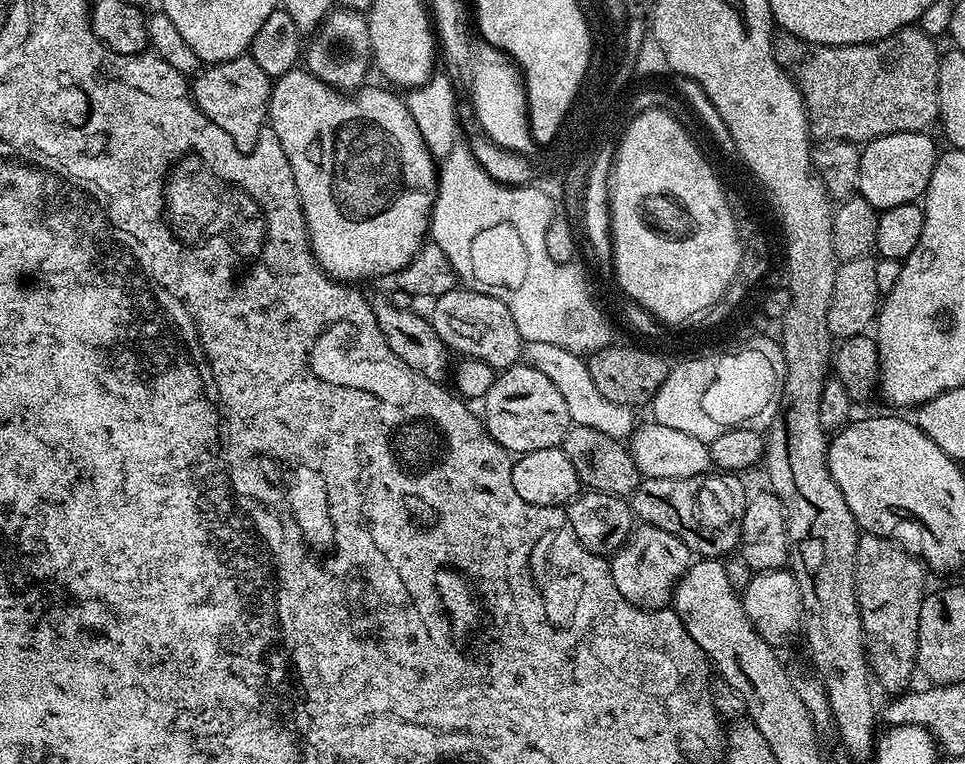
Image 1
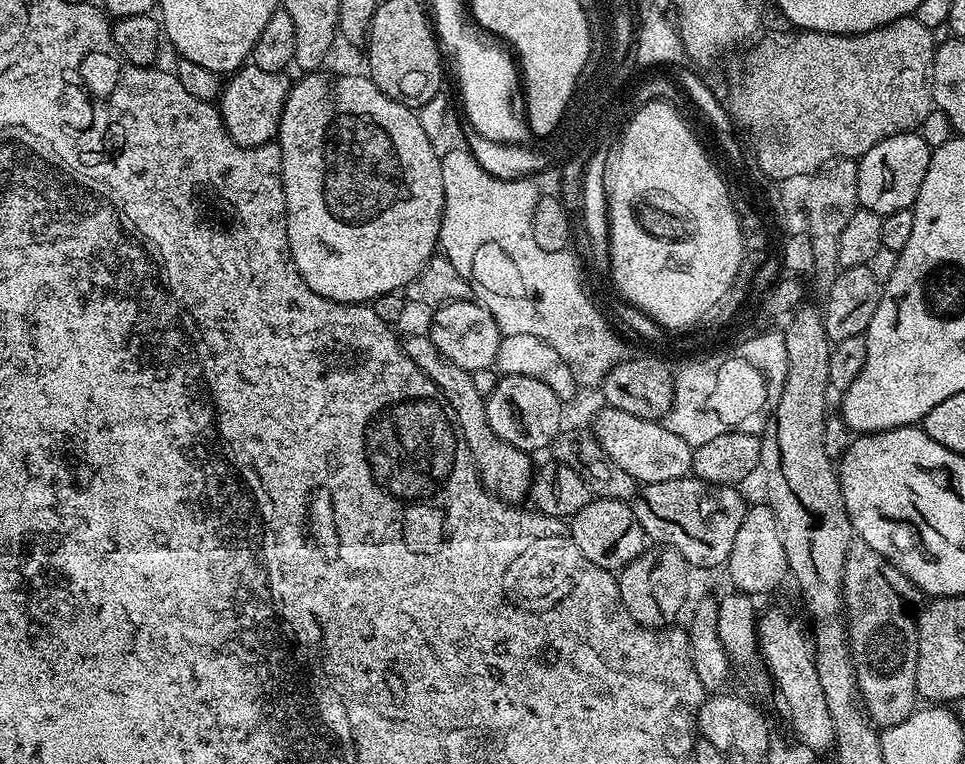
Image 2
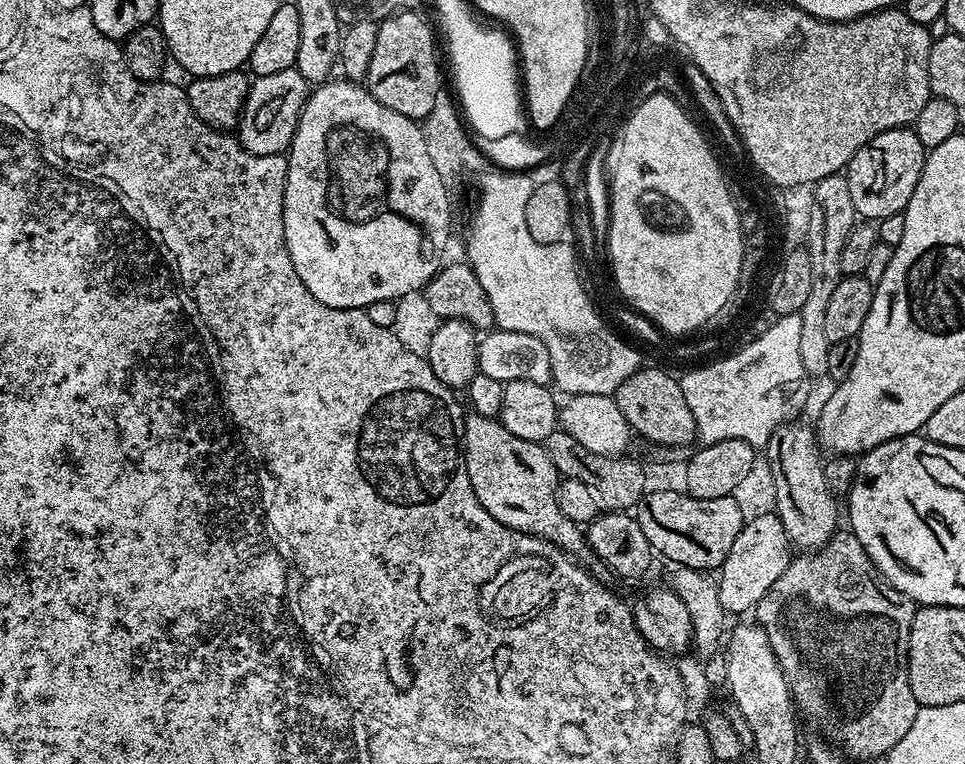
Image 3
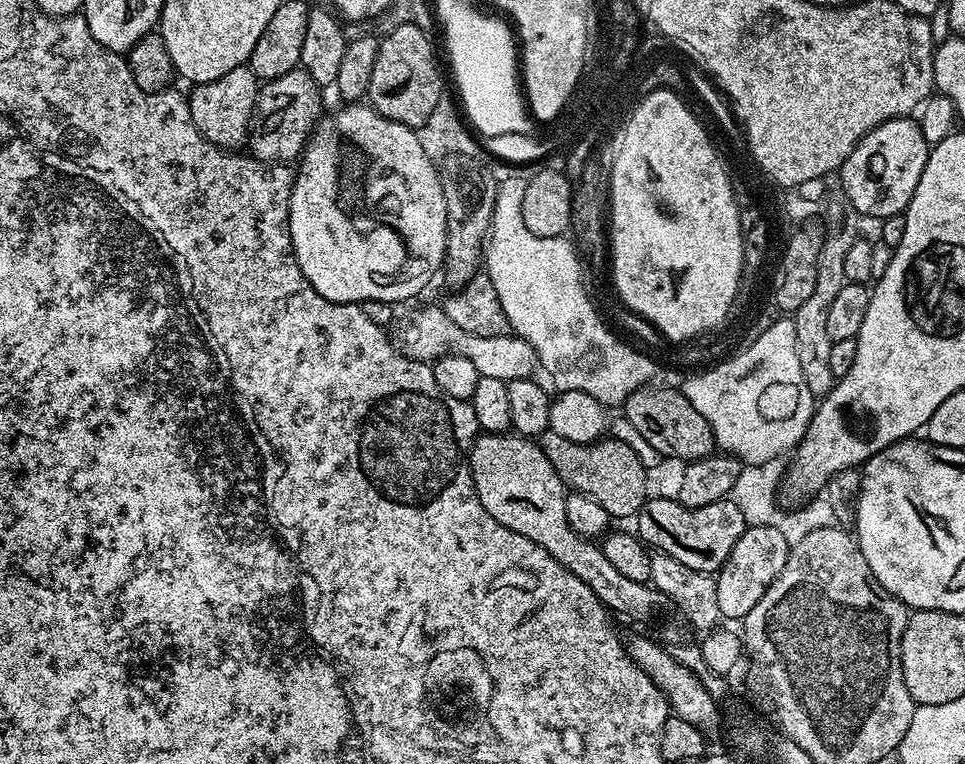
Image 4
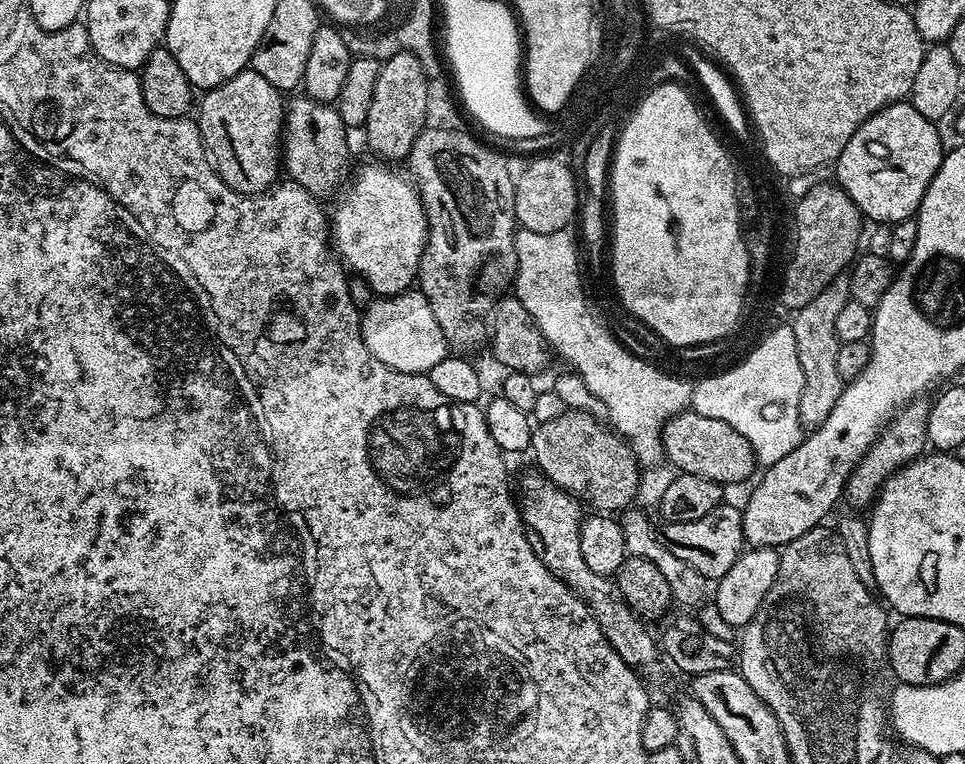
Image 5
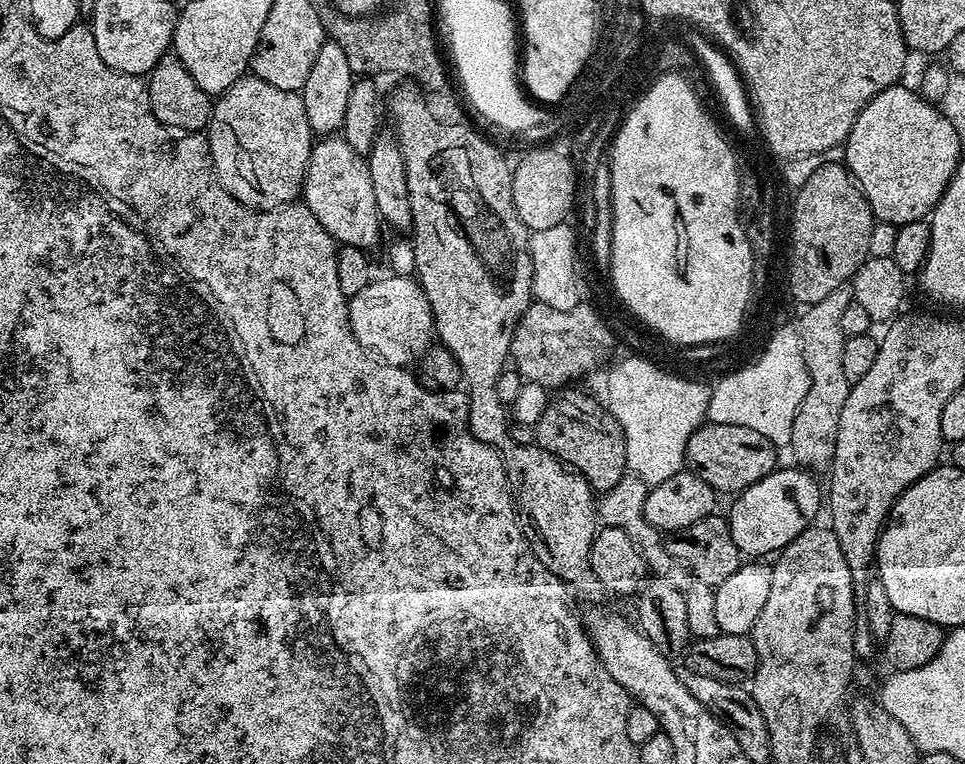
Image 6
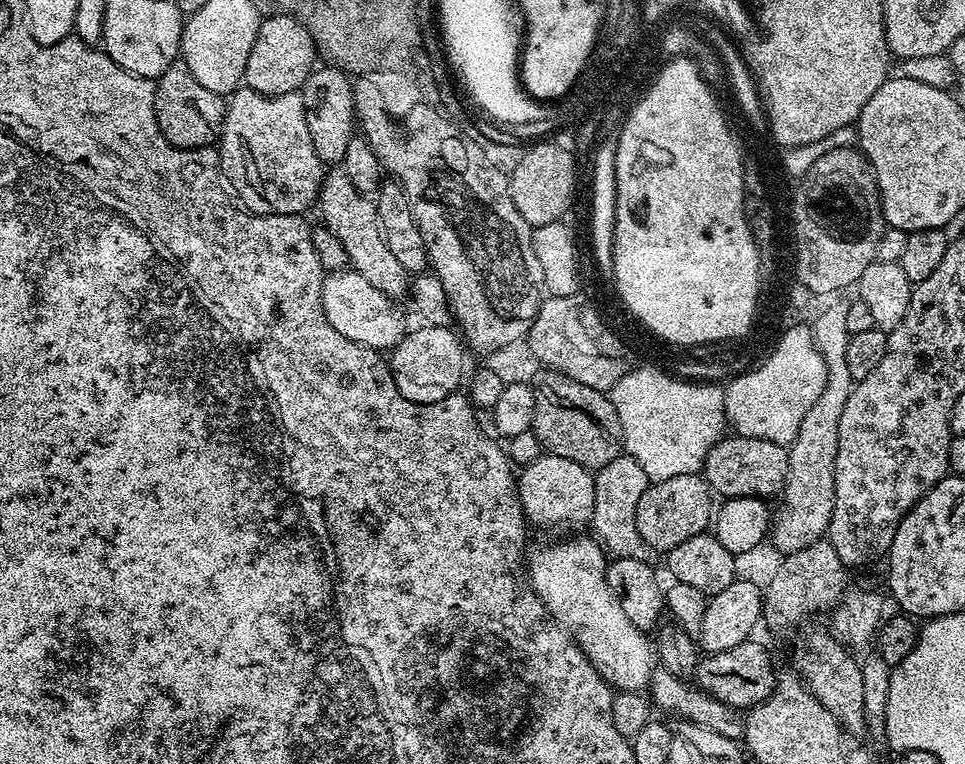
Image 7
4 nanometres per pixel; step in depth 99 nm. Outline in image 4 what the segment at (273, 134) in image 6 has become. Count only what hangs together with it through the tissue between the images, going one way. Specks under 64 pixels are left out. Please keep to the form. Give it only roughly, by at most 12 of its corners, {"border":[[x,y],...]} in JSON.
{"border":[[251,68],[195,85],[194,126],[225,150],[249,143],[258,95]]}

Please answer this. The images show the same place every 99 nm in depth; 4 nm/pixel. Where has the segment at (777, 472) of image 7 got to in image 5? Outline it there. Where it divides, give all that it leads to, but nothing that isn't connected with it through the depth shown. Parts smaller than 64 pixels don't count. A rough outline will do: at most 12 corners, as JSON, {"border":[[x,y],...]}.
{"border":[[685,410],[660,437],[667,463],[722,486],[751,481],[734,426]]}

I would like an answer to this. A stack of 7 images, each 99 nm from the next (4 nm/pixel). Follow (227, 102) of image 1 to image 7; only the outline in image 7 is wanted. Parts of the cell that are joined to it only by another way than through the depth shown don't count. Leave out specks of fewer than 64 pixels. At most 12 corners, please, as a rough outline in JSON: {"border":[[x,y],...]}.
{"border":[[342,170],[318,209],[351,271],[399,298],[410,274],[390,251],[375,199]]}

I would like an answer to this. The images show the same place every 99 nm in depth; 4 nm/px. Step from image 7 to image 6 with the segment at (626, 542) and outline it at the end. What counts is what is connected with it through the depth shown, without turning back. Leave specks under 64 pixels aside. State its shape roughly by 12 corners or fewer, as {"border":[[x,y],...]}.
{"border":[[625,474],[598,500],[598,520],[622,530],[649,573],[687,589],[690,573],[644,517],[649,484]]}

